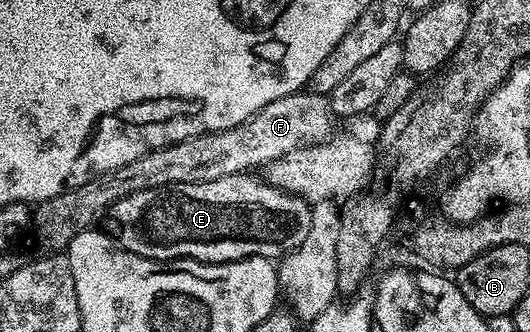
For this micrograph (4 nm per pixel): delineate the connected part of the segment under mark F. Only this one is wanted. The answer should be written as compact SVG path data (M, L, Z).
M297 92L282 96L234 128L152 150L122 168L93 176L76 190L60 194L50 202L39 203L30 218L31 229L36 229L37 240L48 249L45 251L67 251L76 231L99 227L107 219L109 208L134 192L174 184L198 184L255 171L255 166L265 167L282 155L301 150L304 145L317 146L319 142L327 142L334 134L332 121L332 107L325 95Z

